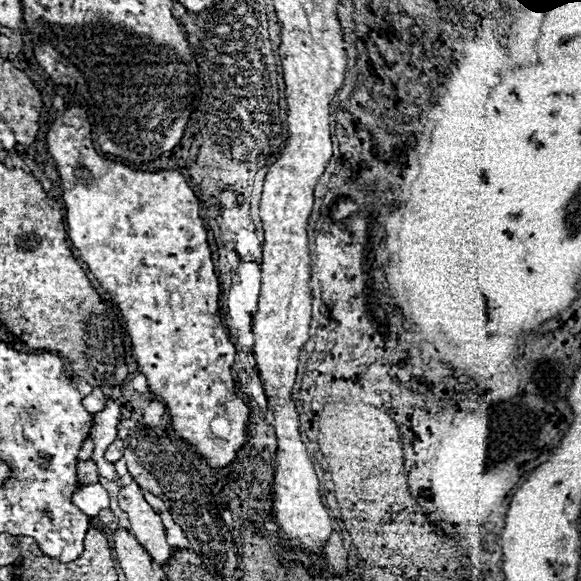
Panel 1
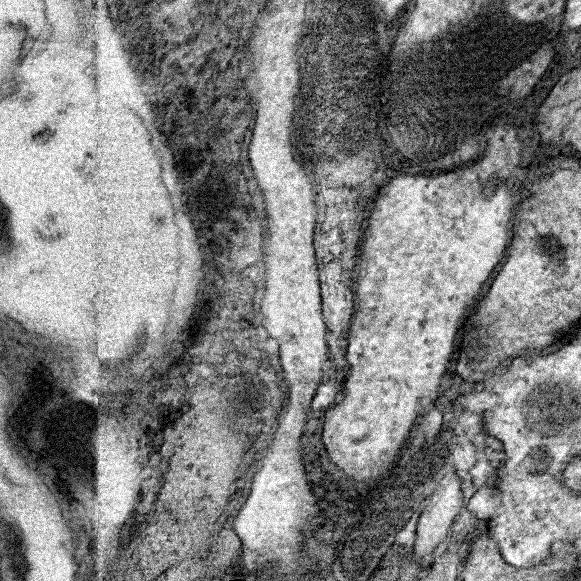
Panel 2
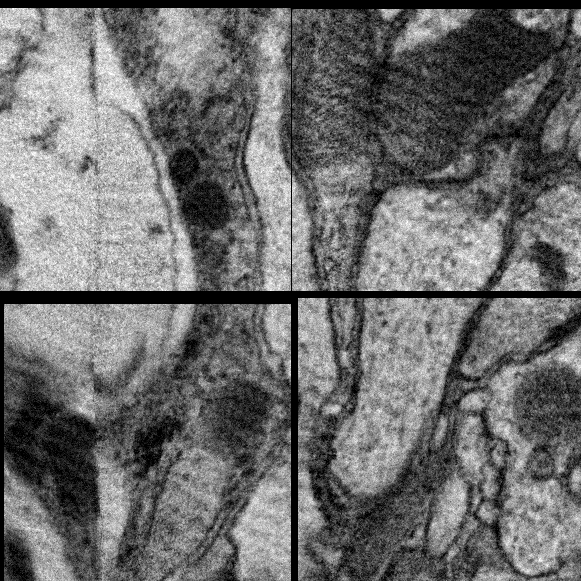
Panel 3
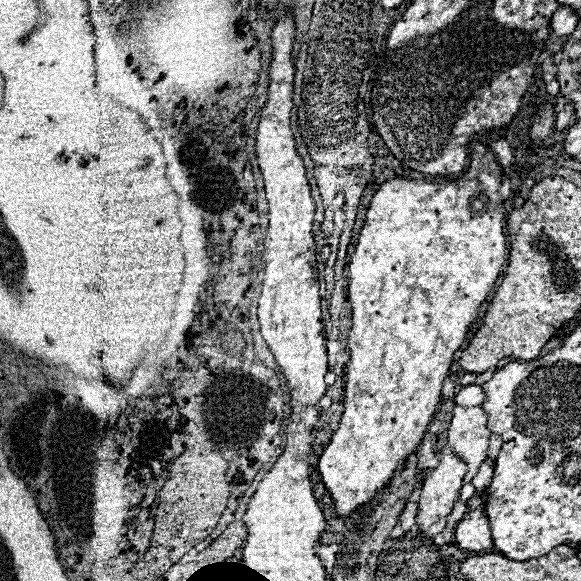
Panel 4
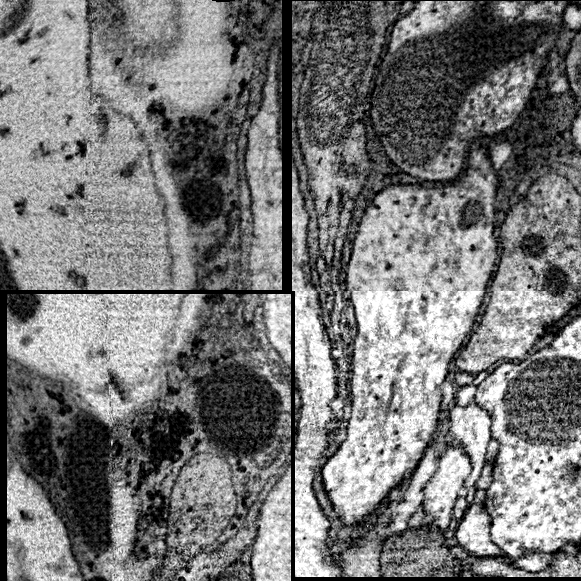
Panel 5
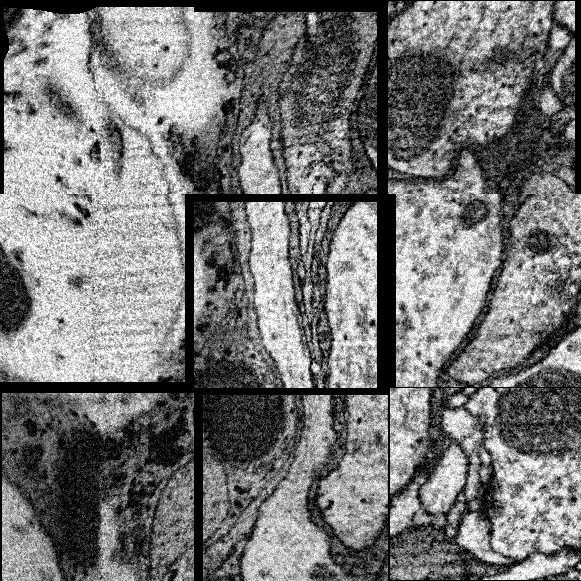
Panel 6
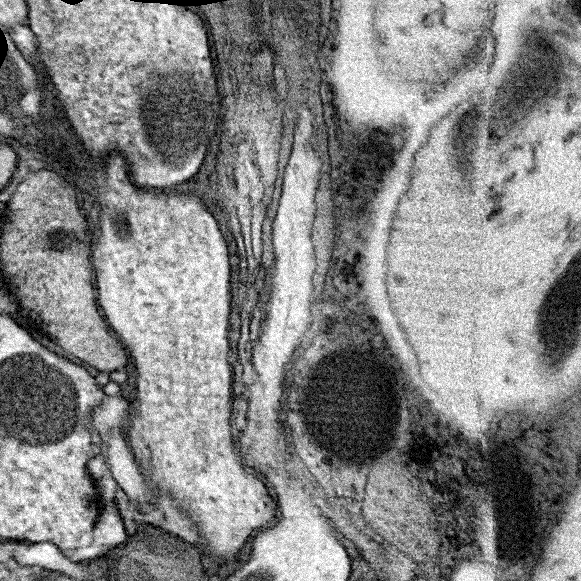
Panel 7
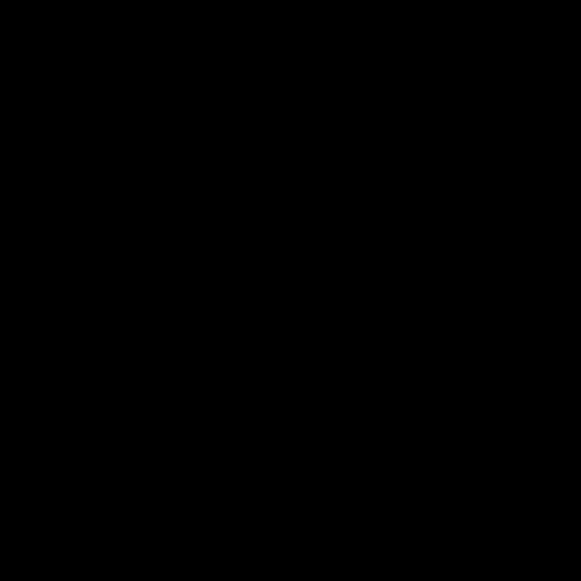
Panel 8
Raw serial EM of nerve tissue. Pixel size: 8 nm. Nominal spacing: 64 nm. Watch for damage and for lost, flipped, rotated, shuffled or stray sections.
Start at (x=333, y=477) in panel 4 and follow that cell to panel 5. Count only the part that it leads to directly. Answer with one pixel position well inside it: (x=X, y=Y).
(x=422, y=263)

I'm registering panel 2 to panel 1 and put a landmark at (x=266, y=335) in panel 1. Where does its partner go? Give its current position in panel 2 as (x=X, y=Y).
(x=314, y=334)

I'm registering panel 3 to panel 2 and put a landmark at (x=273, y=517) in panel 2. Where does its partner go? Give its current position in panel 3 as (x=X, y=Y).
(x=270, y=526)

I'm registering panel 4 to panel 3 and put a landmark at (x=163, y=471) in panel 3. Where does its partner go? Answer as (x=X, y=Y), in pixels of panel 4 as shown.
(x=168, y=462)

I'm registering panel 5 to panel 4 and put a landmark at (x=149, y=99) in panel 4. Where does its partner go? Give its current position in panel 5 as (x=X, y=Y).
(x=139, y=102)

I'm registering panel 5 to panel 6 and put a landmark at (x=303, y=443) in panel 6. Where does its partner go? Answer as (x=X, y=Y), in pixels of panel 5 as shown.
(x=303, y=436)

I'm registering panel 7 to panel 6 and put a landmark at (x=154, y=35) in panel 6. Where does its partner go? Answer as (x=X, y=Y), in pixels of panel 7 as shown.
(x=415, y=20)

